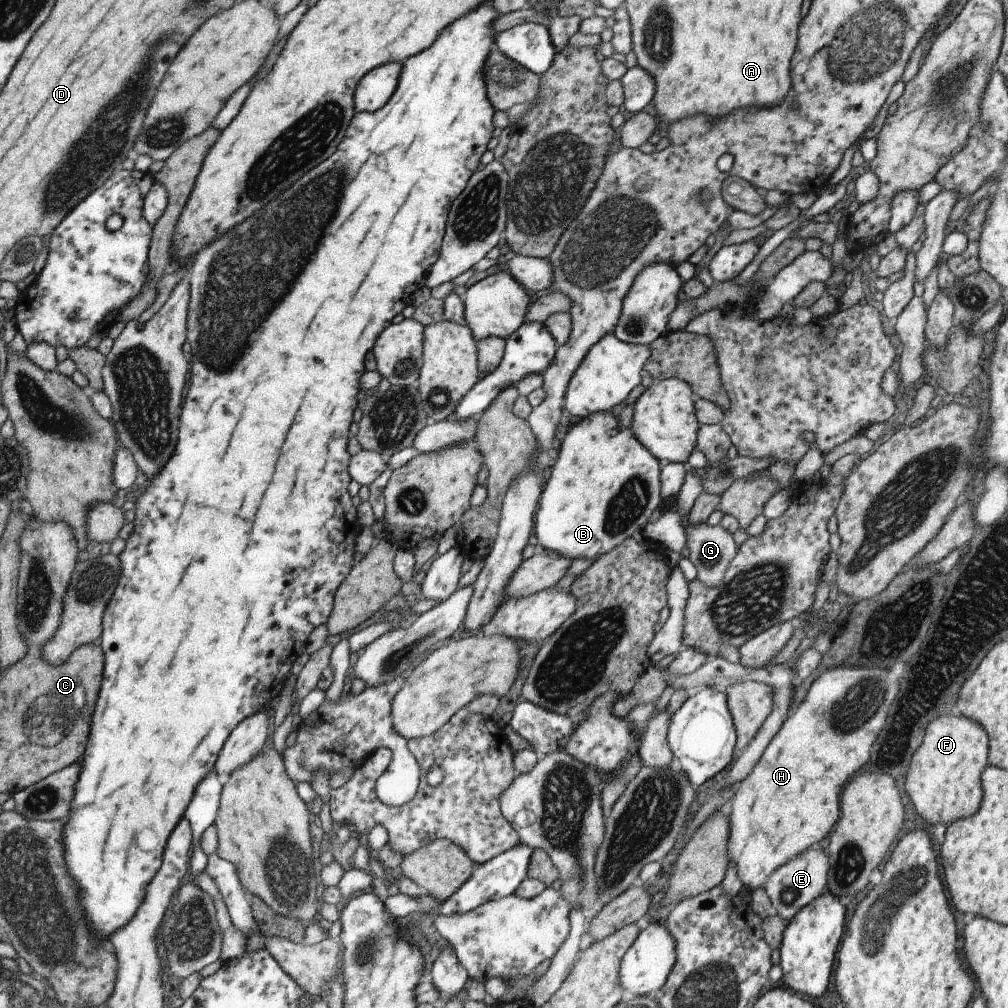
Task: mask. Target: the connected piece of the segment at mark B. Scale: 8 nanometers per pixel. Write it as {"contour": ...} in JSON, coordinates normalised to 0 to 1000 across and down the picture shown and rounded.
{"contour":[[[606,407],[589,409],[574,416],[573,419],[564,423],[561,429],[557,442],[555,442],[553,455],[545,465],[545,468],[543,468],[539,484],[536,486],[536,493],[534,494],[532,508],[530,509],[531,522],[529,522],[529,527],[534,538],[533,543],[561,551],[566,556],[573,555],[574,553],[588,556],[594,554],[598,549],[611,543],[621,534],[626,533],[630,527],[639,523],[645,516],[644,512],[648,510],[648,507],[656,502],[654,467],[655,459],[653,456],[631,436],[631,433],[628,433],[625,424],[616,424],[614,422],[614,416],[606,410]]]}

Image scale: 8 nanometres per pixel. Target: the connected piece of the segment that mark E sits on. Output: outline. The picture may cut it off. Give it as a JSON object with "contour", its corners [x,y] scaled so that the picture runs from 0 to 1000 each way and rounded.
{"contour":[[[812,838],[807,839],[807,841],[801,840],[801,843],[796,843],[793,848],[787,849],[786,852],[780,853],[771,861],[768,861],[756,877],[759,887],[763,890],[765,904],[773,908],[781,917],[782,913],[796,899],[820,883],[821,863],[821,849],[819,844]]]}

